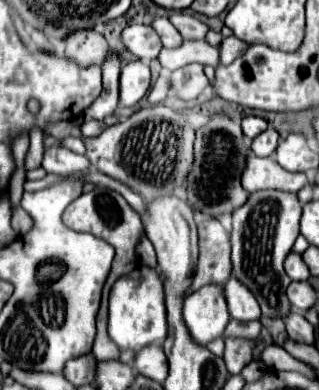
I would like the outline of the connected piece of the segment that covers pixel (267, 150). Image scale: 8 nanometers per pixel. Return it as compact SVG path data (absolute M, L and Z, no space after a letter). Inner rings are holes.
M268 128L264 134L260 134L260 136L254 138L252 150L254 150L256 156L264 156L264 158L272 156L274 150L276 150L276 146L278 146L278 140L280 140L278 132L274 128Z

